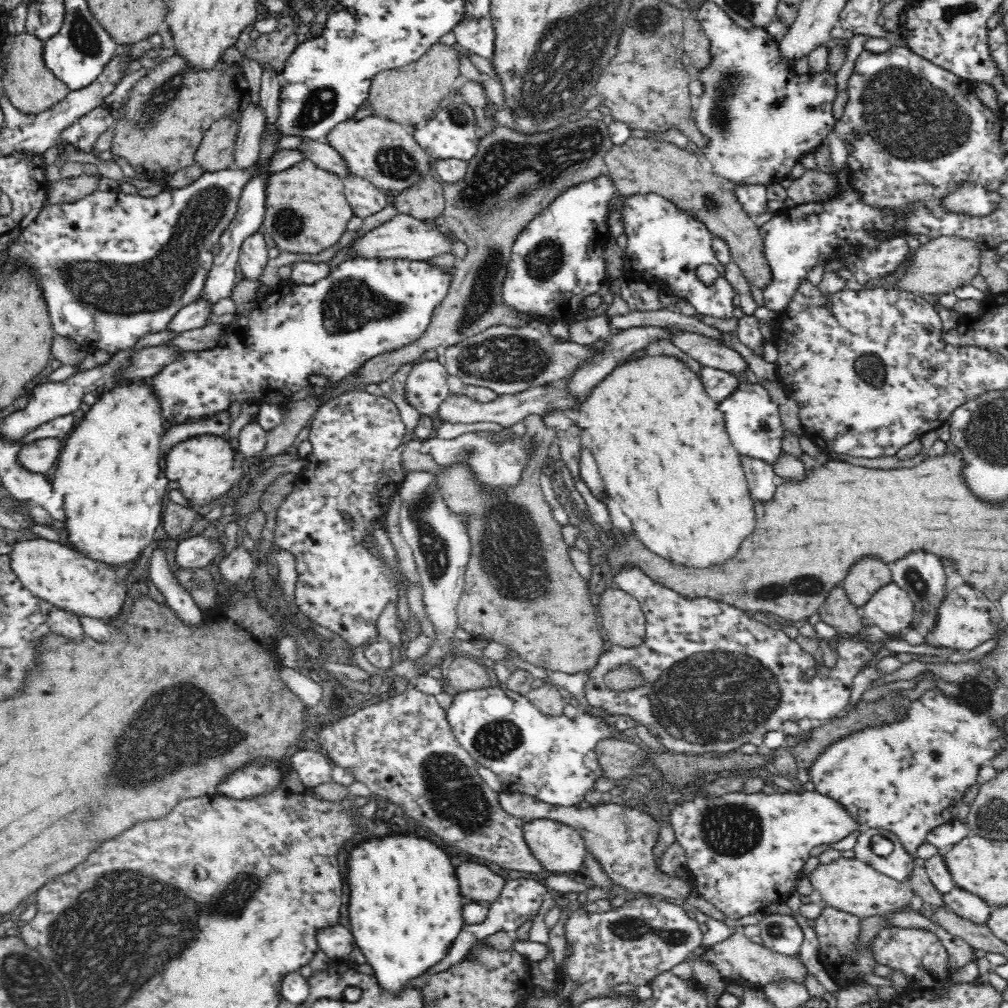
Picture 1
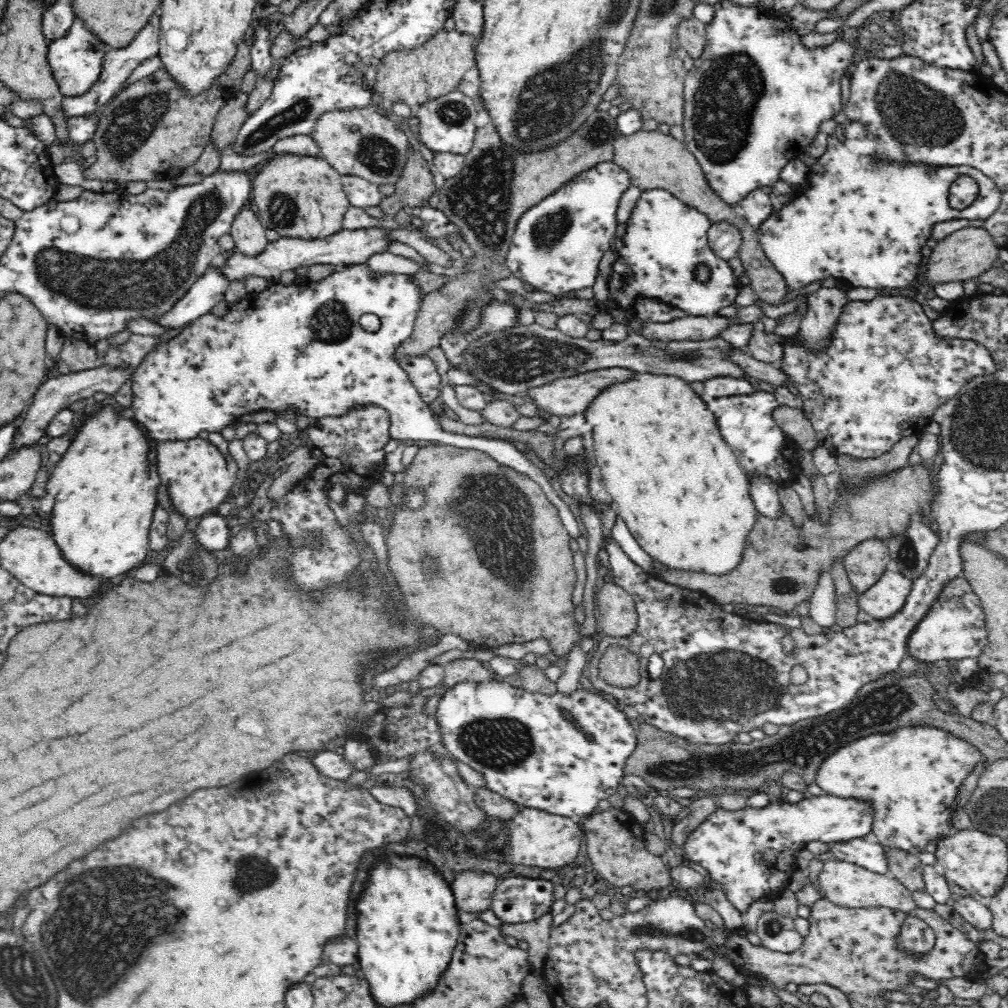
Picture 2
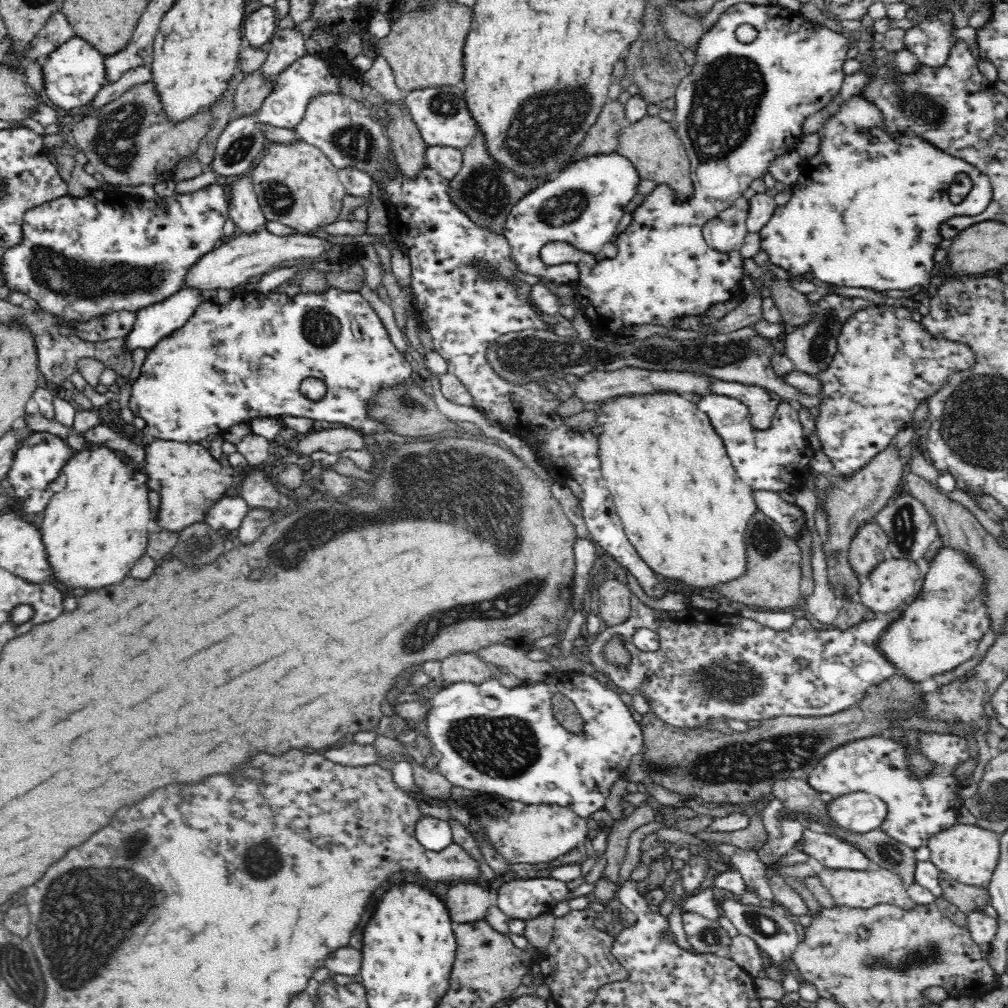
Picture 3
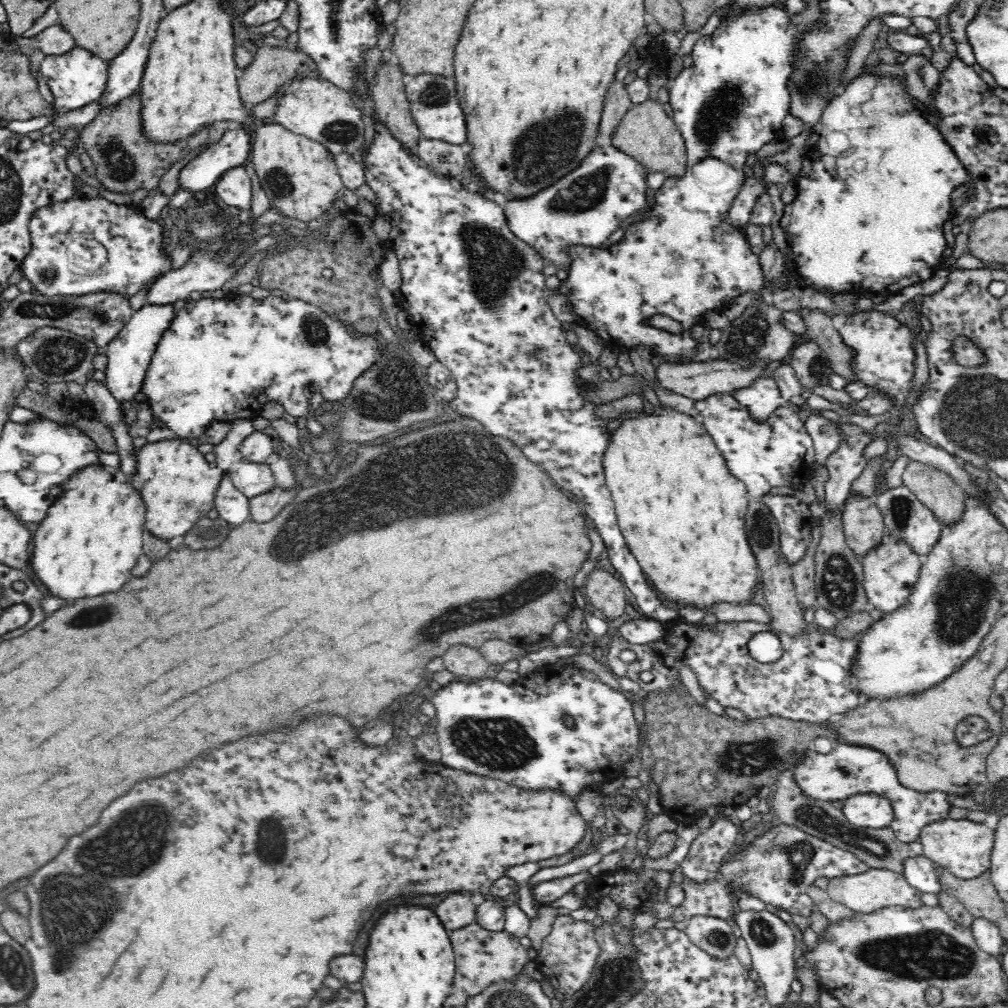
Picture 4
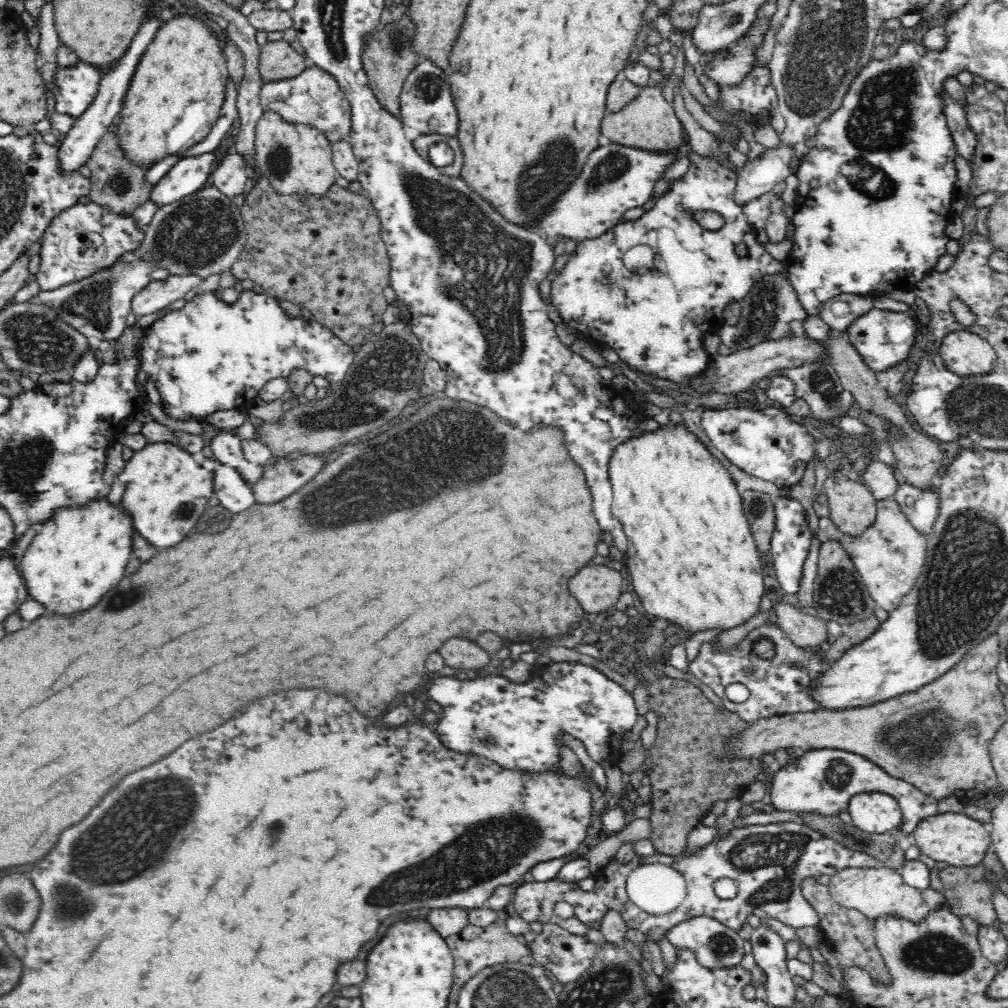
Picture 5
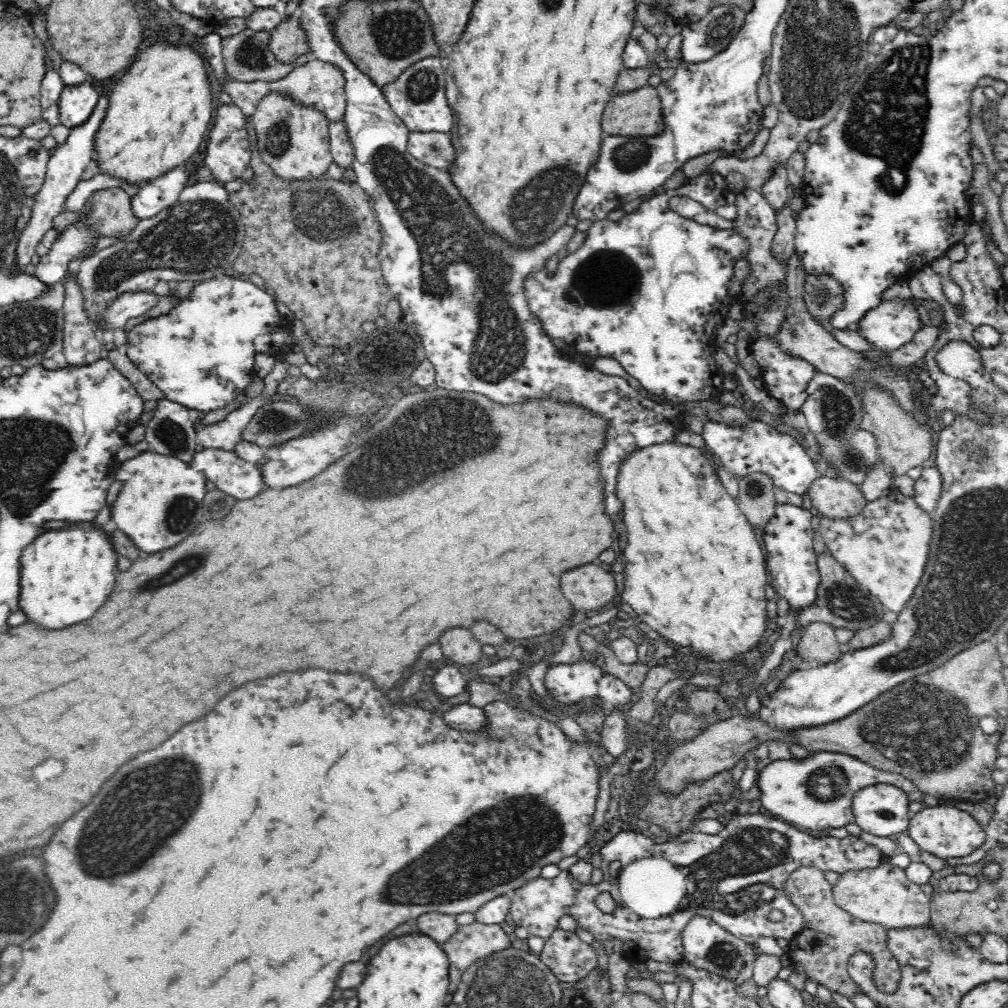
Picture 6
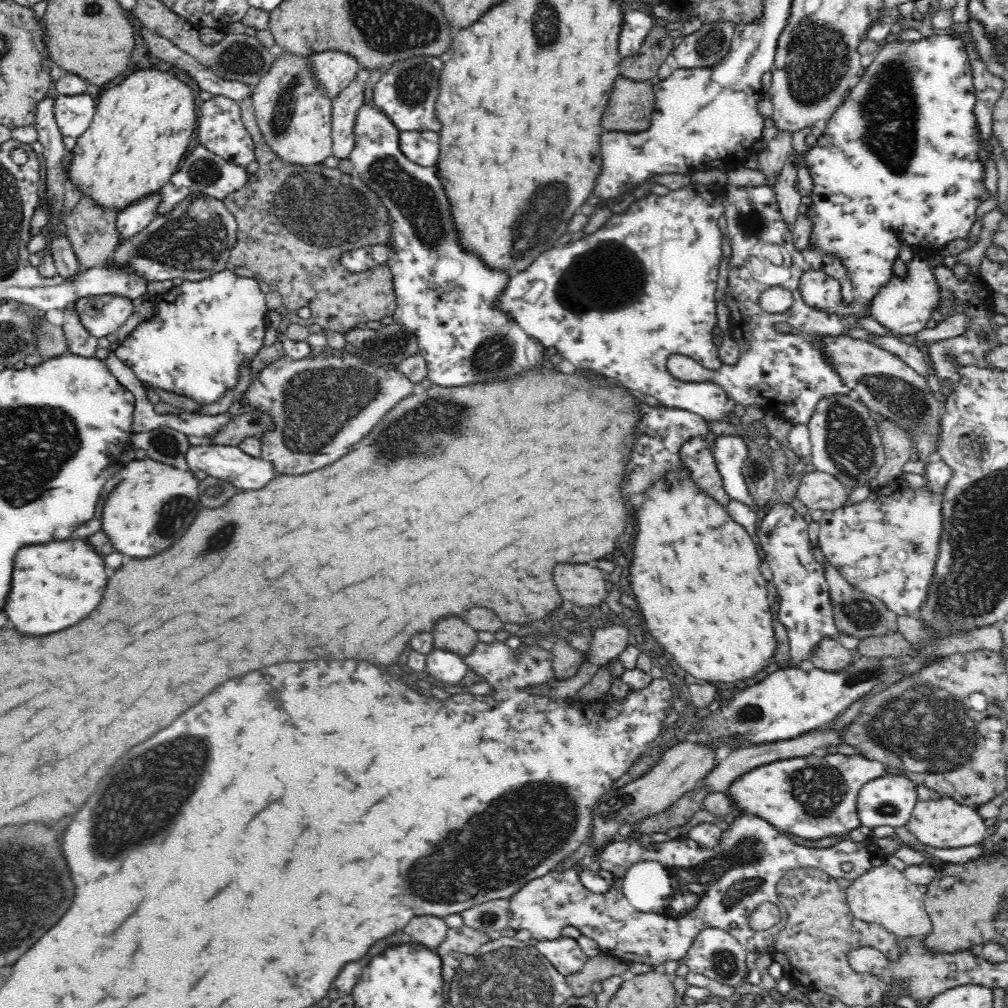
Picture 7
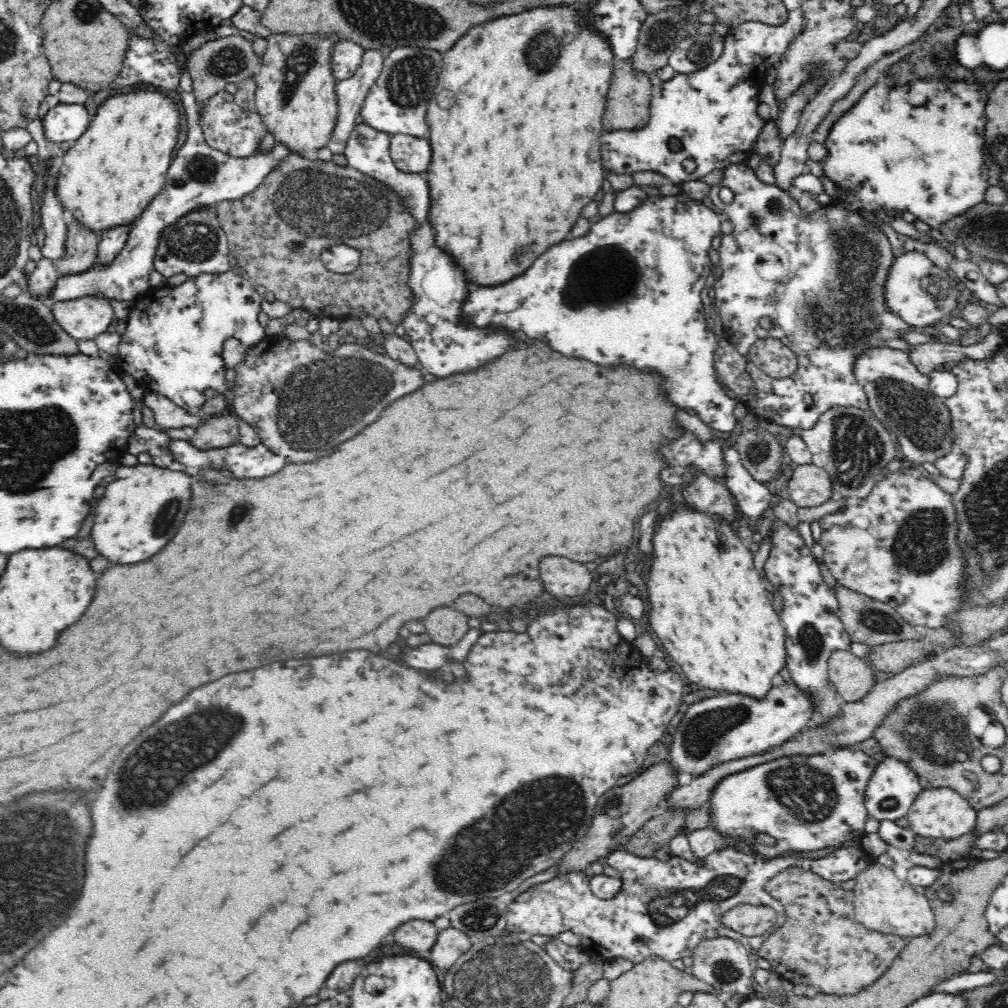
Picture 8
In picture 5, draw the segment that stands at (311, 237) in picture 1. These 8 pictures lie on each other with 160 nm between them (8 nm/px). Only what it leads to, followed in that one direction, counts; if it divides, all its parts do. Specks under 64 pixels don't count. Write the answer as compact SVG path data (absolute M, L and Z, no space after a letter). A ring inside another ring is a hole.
M267 110L258 117L255 126L255 162L261 175L268 178L279 194L305 192L312 196L324 196L328 188L335 184L337 170L331 159L331 142L324 131L312 123L290 122L276 111Z

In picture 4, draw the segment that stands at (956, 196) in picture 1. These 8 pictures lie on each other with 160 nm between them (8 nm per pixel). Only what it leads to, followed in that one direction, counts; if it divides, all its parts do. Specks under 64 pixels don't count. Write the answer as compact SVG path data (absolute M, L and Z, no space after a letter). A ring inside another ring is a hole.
M864 69L859 76L850 81L840 96L830 100L822 112L820 122L814 127L819 138L816 148L807 153L802 168L794 179L798 196L792 204L784 205L783 215L779 220L780 227L787 235L787 242L796 262L796 277L800 285L822 292L863 293L869 295L892 296L902 288L932 278L946 246L944 223L949 218L951 198L955 188L967 184L966 169L955 155L954 150L946 142L941 130L924 118L922 107L914 101L915 98L906 91L904 79L898 75L882 75Z

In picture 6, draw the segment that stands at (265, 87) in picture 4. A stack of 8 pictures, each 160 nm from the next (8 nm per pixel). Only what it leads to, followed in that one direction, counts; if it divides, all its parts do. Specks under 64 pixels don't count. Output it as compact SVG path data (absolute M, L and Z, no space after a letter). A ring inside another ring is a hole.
M295 15L283 18L272 30L270 49L284 62L294 62L303 54L311 55L310 39Z

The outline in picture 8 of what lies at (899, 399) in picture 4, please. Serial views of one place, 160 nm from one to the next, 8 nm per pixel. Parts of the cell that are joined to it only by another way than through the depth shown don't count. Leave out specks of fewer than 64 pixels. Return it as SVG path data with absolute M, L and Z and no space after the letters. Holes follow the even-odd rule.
M923 250L904 252L895 258L886 280L886 303L902 319L915 328L945 320L952 310L958 310L958 298L962 298L960 280L946 266L936 266Z

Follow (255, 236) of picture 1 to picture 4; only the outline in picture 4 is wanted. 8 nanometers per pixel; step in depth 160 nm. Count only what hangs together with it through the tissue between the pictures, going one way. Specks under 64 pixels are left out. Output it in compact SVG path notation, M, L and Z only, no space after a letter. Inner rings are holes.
M243 166L230 167L215 182L218 200L227 206L239 208L244 215L250 212L252 197L251 179Z

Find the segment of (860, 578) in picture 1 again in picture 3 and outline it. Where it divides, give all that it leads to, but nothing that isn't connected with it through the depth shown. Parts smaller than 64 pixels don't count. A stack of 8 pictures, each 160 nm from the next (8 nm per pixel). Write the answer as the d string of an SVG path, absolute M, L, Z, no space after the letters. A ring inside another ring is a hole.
M870 519L858 527L849 546L849 561L856 575L867 575L882 559L888 557L885 531Z

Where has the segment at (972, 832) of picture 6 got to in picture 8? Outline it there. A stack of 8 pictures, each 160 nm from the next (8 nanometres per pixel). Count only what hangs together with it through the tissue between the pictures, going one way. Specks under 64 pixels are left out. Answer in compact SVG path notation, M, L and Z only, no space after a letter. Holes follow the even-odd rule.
M932 787L920 791L905 817L908 819L909 828L917 835L951 839L971 832L977 819L976 813L977 811L955 790L946 787Z

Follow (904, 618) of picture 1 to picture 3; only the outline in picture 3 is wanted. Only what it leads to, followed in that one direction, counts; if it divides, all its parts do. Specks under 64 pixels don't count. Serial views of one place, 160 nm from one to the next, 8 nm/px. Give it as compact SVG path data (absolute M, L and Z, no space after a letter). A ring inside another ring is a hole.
M888 556L867 575L859 576L861 602L875 613L890 612L901 608L902 604L909 602L917 593L919 579L923 578L923 573L917 561Z

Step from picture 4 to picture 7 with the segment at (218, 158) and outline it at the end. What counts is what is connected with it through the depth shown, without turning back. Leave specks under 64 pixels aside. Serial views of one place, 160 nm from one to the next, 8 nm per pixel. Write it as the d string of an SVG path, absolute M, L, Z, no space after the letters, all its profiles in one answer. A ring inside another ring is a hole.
M160 192L152 197L142 198L137 204L128 206L116 214L115 229L117 244L128 242L138 232L142 232L155 218L154 207L159 201Z

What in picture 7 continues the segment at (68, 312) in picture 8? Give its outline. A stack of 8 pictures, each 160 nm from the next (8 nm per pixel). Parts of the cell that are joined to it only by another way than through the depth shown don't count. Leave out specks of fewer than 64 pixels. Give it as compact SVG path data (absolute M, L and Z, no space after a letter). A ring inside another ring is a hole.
M114 294L80 298L73 304L73 310L82 328L96 338L117 334L134 311L132 300Z

